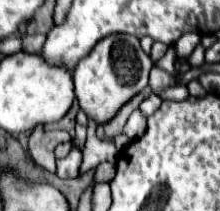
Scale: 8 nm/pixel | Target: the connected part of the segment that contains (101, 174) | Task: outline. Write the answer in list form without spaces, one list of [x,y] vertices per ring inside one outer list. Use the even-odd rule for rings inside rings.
[[[105,161],[105,163],[101,163],[101,165],[97,167],[95,181],[97,181],[97,183],[111,181],[111,179],[113,179],[113,175],[115,175],[115,163],[109,163],[109,161]]]

